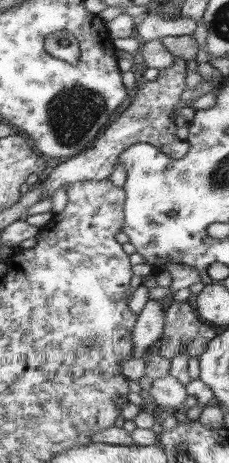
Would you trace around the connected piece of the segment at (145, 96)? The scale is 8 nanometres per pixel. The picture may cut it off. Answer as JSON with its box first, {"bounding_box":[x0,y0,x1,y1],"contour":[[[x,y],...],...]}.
{"bounding_box":[42,57,190,199],"contour":[[[175,57],[171,66],[161,69],[156,80],[139,85],[137,95],[116,122],[101,132],[94,143],[80,154],[61,162],[49,170],[42,178],[42,198],[51,199],[54,192],[68,185],[89,180],[106,180],[118,164],[120,155],[133,144],[146,143],[155,146],[160,152],[175,160],[188,153],[190,145],[176,136],[176,125],[171,122],[171,113],[179,108],[181,95],[186,89],[186,61]]]}

